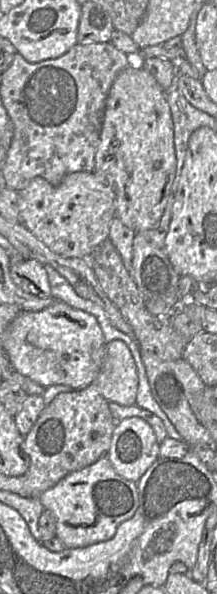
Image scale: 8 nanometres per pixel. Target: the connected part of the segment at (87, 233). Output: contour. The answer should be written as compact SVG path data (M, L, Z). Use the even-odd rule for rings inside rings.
M73 172L67 174L58 185L35 177L17 192L19 222L51 251L64 257L87 258L108 239L111 221L116 216L116 195L108 177L95 172Z

